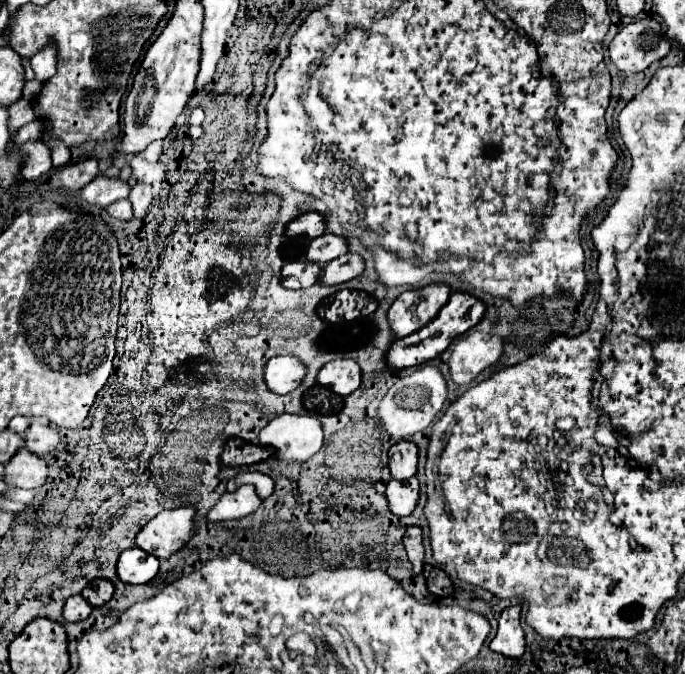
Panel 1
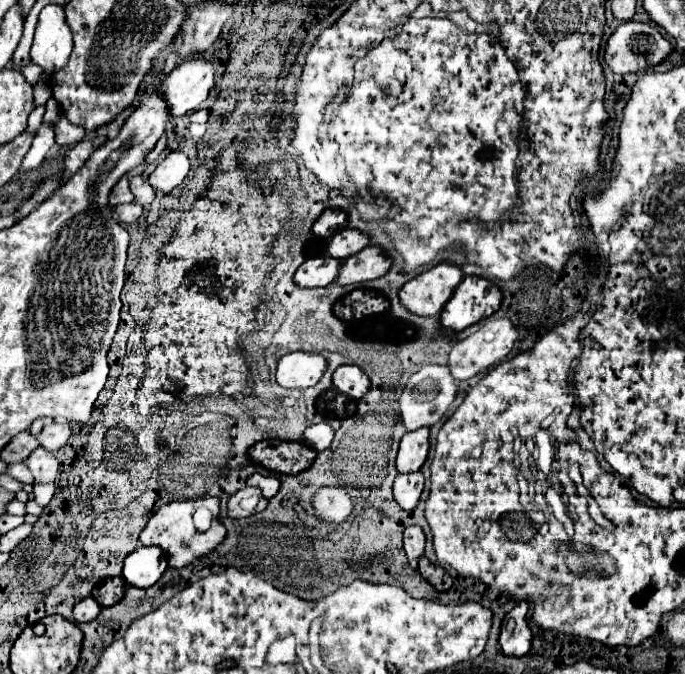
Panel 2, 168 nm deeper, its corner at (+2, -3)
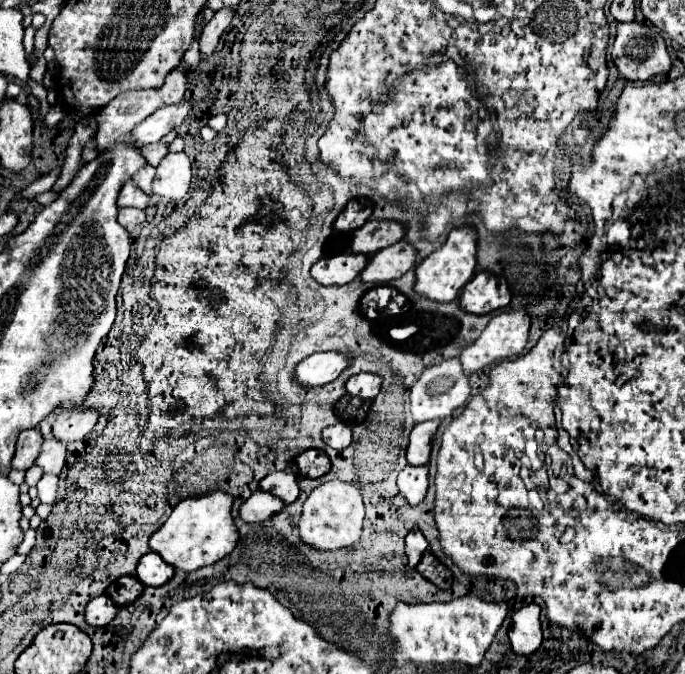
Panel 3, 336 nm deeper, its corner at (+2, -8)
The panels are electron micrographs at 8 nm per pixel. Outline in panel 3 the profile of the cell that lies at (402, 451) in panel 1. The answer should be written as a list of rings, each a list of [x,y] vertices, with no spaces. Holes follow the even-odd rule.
[[[440,420],[420,422],[410,432],[410,444],[406,450],[406,460],[410,466],[426,466],[432,450],[432,438],[436,434]]]

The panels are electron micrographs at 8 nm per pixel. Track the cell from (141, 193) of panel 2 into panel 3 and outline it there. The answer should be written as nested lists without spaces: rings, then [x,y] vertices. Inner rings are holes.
[[[144,166],[140,172],[136,172],[136,174],[132,176],[132,182],[134,182],[140,190],[144,190],[148,196],[152,196],[152,180],[154,180],[154,174],[156,174],[156,170],[154,170],[152,166]]]

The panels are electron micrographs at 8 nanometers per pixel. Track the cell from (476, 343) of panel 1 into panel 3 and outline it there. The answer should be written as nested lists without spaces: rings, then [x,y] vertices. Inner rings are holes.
[[[514,310],[514,312],[496,312],[494,318],[488,322],[488,326],[484,328],[484,332],[480,334],[480,338],[466,346],[462,352],[460,352],[460,362],[462,362],[462,368],[464,368],[464,374],[470,376],[472,372],[478,372],[494,362],[502,362],[506,358],[512,358],[512,356],[518,356],[524,346],[526,346],[526,340],[528,340],[528,328],[530,328],[530,318],[524,310]]]

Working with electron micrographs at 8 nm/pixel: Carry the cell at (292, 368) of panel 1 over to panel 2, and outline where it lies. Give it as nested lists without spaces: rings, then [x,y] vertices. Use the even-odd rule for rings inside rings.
[[[310,351],[288,353],[278,361],[276,381],[286,389],[306,389],[322,379],[326,367],[328,361],[320,353]]]

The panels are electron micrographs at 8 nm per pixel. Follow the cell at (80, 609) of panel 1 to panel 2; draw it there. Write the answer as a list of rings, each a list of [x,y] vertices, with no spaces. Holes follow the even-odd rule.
[[[86,597],[74,607],[74,619],[78,623],[94,621],[100,615],[100,611],[102,611],[102,605],[98,605],[98,601],[94,597]]]

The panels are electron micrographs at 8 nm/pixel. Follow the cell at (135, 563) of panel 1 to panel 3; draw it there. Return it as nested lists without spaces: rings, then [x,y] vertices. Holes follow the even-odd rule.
[[[148,552],[138,560],[136,566],[136,578],[144,586],[162,586],[174,576],[174,568],[166,564],[156,552]]]

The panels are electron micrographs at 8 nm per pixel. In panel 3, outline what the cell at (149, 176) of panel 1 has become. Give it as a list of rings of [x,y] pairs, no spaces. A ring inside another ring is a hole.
[[[184,152],[168,154],[156,168],[152,190],[158,196],[180,200],[188,192],[190,180],[192,180],[192,168],[188,156]]]

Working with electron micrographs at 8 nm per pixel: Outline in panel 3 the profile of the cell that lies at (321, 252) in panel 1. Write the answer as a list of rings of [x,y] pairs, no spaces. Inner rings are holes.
[[[368,220],[362,228],[352,234],[350,250],[360,254],[374,254],[386,246],[400,242],[404,236],[404,226],[390,220]]]

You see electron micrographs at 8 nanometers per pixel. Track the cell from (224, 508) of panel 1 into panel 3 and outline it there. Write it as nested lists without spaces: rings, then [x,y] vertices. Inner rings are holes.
[[[256,490],[242,506],[240,506],[240,518],[248,524],[262,524],[270,516],[278,514],[284,508],[284,502],[268,492]]]

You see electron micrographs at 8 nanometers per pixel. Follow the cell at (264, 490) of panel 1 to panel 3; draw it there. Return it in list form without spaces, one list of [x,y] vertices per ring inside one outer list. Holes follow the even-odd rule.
[[[272,472],[260,480],[260,490],[274,494],[284,504],[292,504],[298,498],[298,478],[294,472]]]

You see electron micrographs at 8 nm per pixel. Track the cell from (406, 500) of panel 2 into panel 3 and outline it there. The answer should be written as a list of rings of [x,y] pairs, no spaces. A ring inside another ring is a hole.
[[[406,466],[398,474],[398,490],[410,506],[418,506],[428,488],[428,468],[426,466]]]

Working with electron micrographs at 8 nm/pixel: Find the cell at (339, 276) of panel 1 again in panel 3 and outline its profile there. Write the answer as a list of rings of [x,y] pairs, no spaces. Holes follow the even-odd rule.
[[[402,240],[368,256],[368,262],[358,278],[362,282],[388,284],[406,274],[414,266],[414,262],[416,262],[416,250]]]

